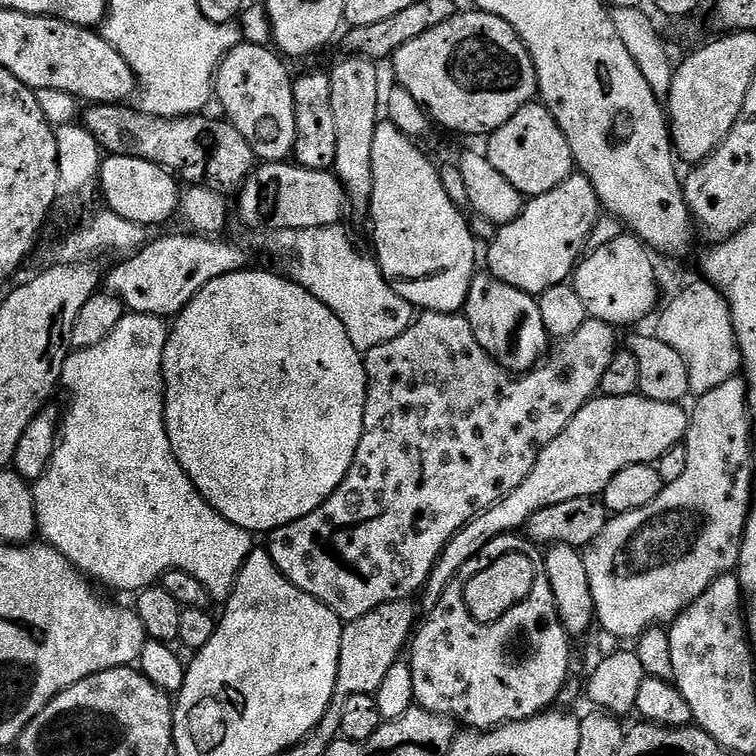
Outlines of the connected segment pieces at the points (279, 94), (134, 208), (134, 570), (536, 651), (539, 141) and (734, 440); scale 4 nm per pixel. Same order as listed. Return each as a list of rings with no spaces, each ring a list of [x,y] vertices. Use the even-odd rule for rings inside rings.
[[[242,42],[226,53],[216,72],[214,96],[224,107],[223,115],[228,123],[236,127],[246,142],[250,142],[257,161],[279,164],[287,161],[296,151],[294,76],[288,73],[287,66],[283,64],[285,61],[269,48]]]
[[[105,155],[100,162],[98,188],[104,191],[107,211],[118,214],[126,222],[145,226],[166,223],[182,204],[181,181],[167,168],[137,156]]]
[[[125,314],[118,322],[118,326],[114,326],[114,330],[110,330],[110,334],[102,338],[102,342],[98,342],[98,346],[69,351],[60,375],[60,384],[68,391],[68,413],[63,413],[52,458],[32,488],[32,496],[36,499],[36,526],[39,535],[47,543],[57,548],[70,563],[75,564],[84,573],[85,577],[93,581],[101,580],[102,583],[109,584],[110,587],[117,588],[120,592],[135,594],[144,588],[153,587],[170,569],[178,569],[198,578],[209,595],[222,602],[231,595],[232,588],[240,574],[240,568],[252,552],[254,538],[250,532],[242,530],[242,526],[234,526],[234,522],[222,518],[222,514],[215,512],[205,502],[200,491],[194,486],[194,482],[190,482],[186,470],[182,470],[170,446],[170,438],[164,421],[164,347],[168,341],[169,331],[169,325],[163,316]]]
[[[509,534],[494,538],[446,586],[433,608],[427,609],[422,623],[415,629],[410,641],[410,663],[414,674],[414,698],[421,708],[439,716],[451,716],[468,730],[491,730],[502,724],[529,720],[531,716],[551,709],[568,680],[568,663],[572,660],[572,644],[568,632],[562,626],[562,618],[556,609],[554,594],[550,590],[550,578],[546,578],[544,552],[531,540],[520,534]],[[521,552],[530,558],[536,568],[534,587],[526,598],[514,605],[509,612],[489,624],[479,624],[467,609],[463,600],[465,578],[472,577],[490,566],[492,560],[504,554]]]
[[[539,102],[522,106],[506,126],[499,128],[487,137],[486,155],[490,166],[514,186],[525,198],[541,196],[546,190],[554,190],[566,178],[573,175],[574,161],[570,142],[566,142],[566,134],[558,126],[558,122],[550,114],[550,110]]]
[[[743,375],[735,376],[730,378],[730,382],[722,382],[722,386],[710,390],[710,394],[695,397],[694,403],[696,405],[690,408],[688,417],[688,432],[684,435],[686,471],[682,473],[682,478],[678,478],[678,482],[664,485],[658,498],[654,498],[654,502],[650,502],[650,506],[642,506],[642,510],[630,510],[613,515],[602,530],[602,534],[598,534],[596,541],[589,544],[583,553],[586,562],[586,578],[590,578],[590,594],[594,594],[594,606],[599,627],[604,627],[610,635],[617,636],[620,640],[635,641],[636,637],[642,635],[648,628],[656,625],[664,626],[675,620],[716,579],[729,575],[740,562],[740,547],[744,541],[748,513],[754,508],[754,504],[752,504],[752,420],[754,420],[754,416],[748,410],[748,382]]]

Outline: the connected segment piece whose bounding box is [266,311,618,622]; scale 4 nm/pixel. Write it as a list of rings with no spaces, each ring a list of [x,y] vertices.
[[[421,311],[409,328],[398,334],[398,338],[390,338],[390,342],[382,342],[382,346],[374,346],[374,350],[364,356],[368,393],[364,429],[358,442],[358,450],[354,454],[354,462],[338,490],[334,490],[334,494],[330,494],[330,498],[326,498],[326,502],[322,502],[318,510],[306,514],[306,518],[298,518],[298,522],[275,528],[270,533],[266,551],[270,554],[274,566],[278,566],[280,573],[291,584],[298,586],[298,590],[310,594],[315,600],[334,610],[334,614],[344,622],[362,618],[370,614],[370,610],[383,604],[415,597],[415,592],[417,595],[427,584],[428,575],[432,573],[446,542],[450,542],[450,538],[454,538],[454,534],[458,534],[458,530],[462,530],[462,526],[466,526],[470,518],[494,506],[494,502],[510,494],[514,486],[522,486],[526,474],[534,470],[534,462],[538,462],[540,451],[550,442],[554,442],[554,438],[558,438],[558,434],[566,430],[574,414],[578,414],[578,410],[582,410],[582,406],[586,406],[588,401],[599,393],[602,374],[606,374],[606,366],[610,366],[610,358],[618,350],[616,332],[613,325],[589,318],[575,334],[570,334],[570,338],[559,341],[535,368],[529,372],[513,374],[498,366],[498,362],[494,362],[494,358],[490,358],[490,354],[486,354],[486,350],[478,346],[478,338],[474,338],[474,330],[470,330],[470,322],[464,315],[455,312]]]

